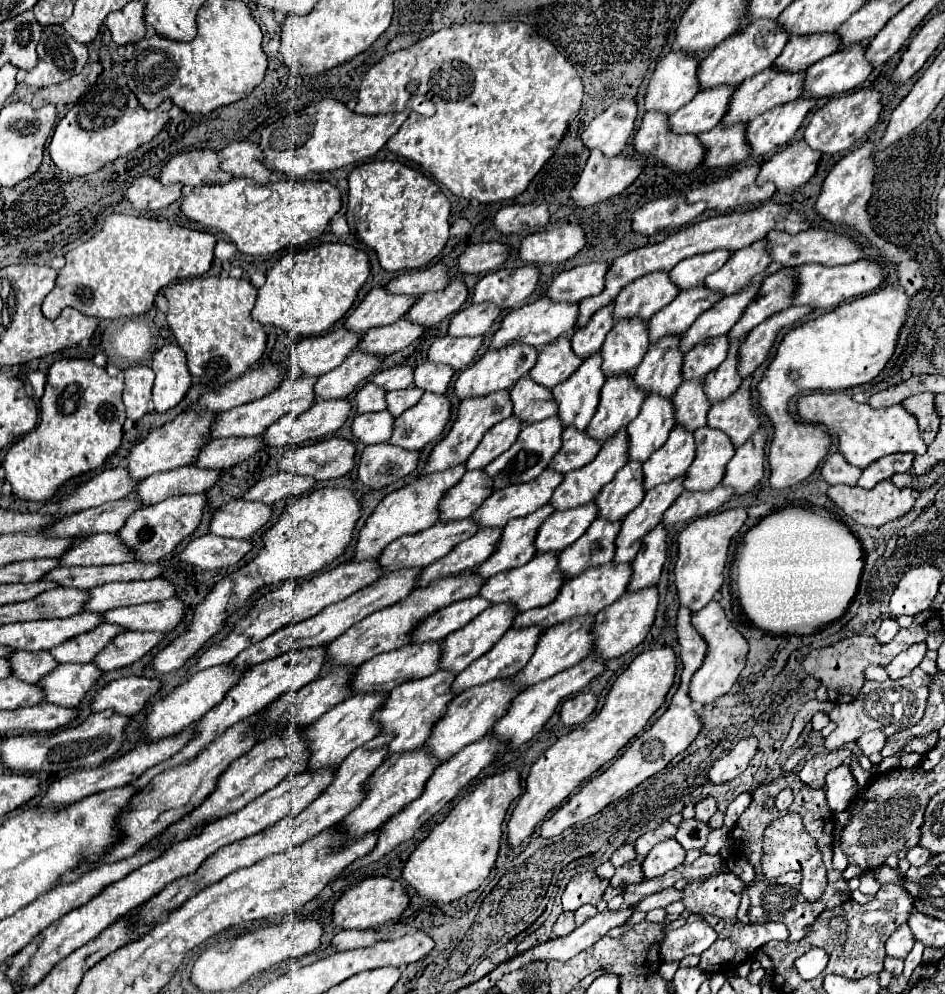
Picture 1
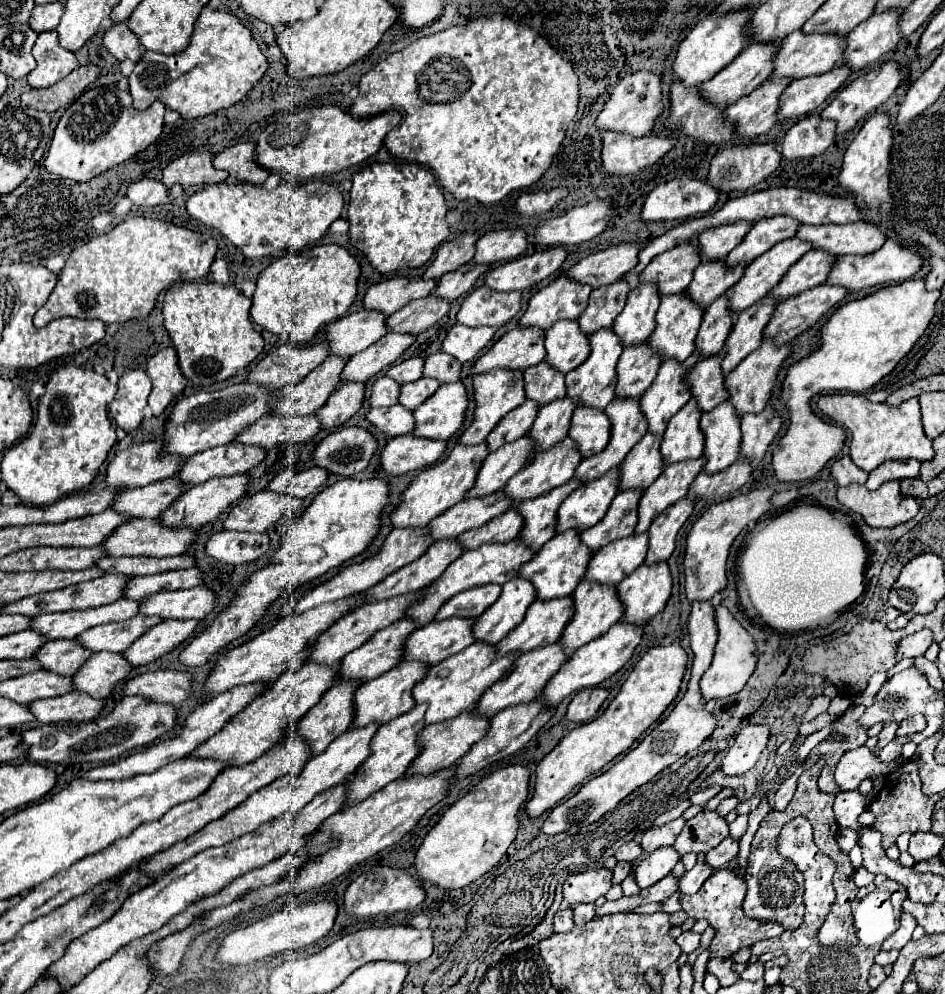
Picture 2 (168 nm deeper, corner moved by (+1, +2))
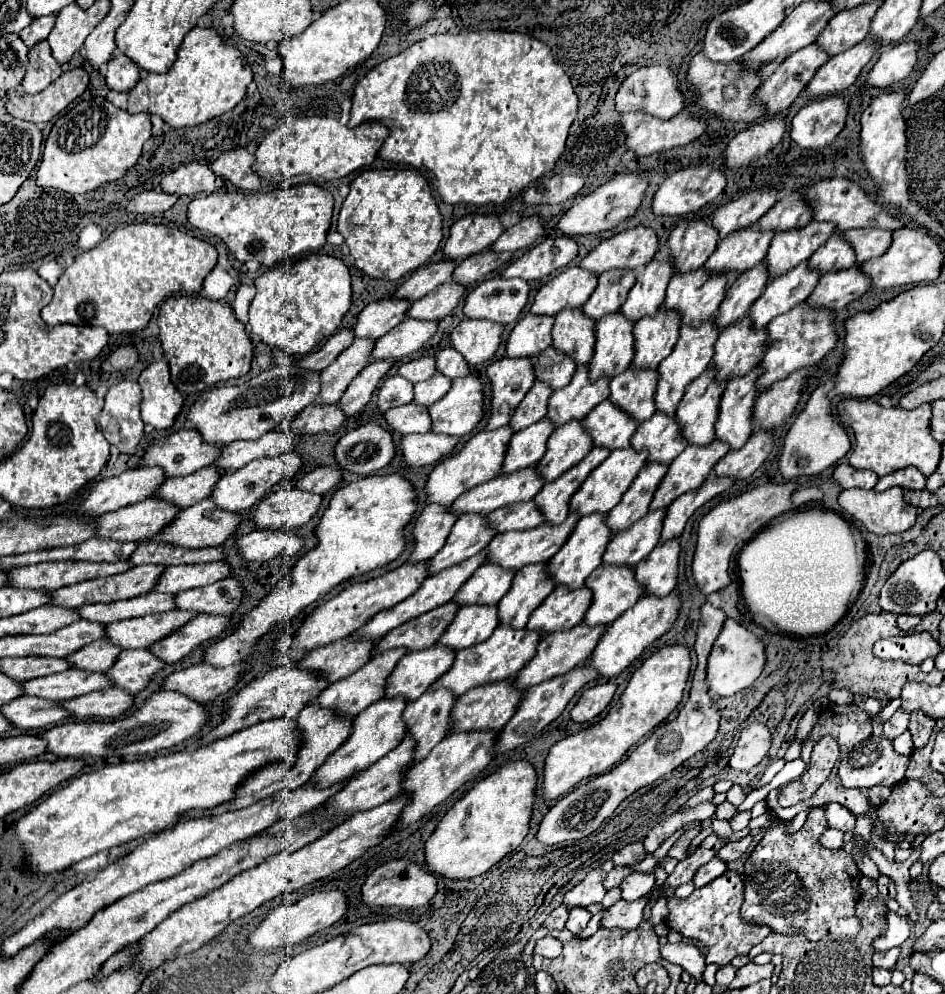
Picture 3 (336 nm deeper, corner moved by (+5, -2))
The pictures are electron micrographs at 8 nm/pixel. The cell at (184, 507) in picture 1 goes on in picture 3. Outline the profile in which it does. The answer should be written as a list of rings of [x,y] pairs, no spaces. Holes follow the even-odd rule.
[[[289,451],[289,453],[283,453],[283,455],[277,455],[275,459],[259,459],[259,461],[253,461],[245,467],[241,467],[239,471],[235,473],[229,473],[229,475],[221,475],[221,479],[217,481],[217,485],[213,487],[209,499],[217,505],[217,509],[221,511],[235,511],[235,513],[245,513],[247,509],[251,509],[257,501],[261,501],[269,491],[271,487],[285,479],[285,477],[291,477],[299,471],[301,467],[301,457],[295,453],[295,451]]]

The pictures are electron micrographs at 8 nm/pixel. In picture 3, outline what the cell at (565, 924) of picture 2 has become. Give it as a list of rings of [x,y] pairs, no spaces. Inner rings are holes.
[[[561,905],[561,907],[557,907],[547,919],[545,919],[545,927],[547,929],[565,929],[565,923],[567,923],[567,913],[569,913],[569,909],[565,907],[565,905]]]

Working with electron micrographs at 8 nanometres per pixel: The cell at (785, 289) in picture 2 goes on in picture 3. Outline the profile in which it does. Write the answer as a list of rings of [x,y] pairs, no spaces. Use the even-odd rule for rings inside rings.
[[[831,235],[831,239],[809,257],[807,267],[823,275],[829,271],[849,269],[853,263],[855,263],[853,249],[843,239],[837,239],[837,235]]]

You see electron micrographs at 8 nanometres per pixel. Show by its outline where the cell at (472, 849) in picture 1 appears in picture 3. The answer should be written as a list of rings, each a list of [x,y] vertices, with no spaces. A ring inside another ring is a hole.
[[[511,761],[481,779],[461,801],[457,801],[435,827],[425,843],[425,865],[431,873],[447,879],[471,879],[487,873],[505,855],[513,853],[529,829],[535,801],[537,775],[531,763]]]

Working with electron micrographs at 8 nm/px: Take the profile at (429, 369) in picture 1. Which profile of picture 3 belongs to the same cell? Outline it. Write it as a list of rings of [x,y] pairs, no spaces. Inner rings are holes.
[[[443,349],[435,357],[435,369],[437,369],[437,373],[441,373],[441,375],[445,375],[449,379],[459,379],[459,377],[469,375],[469,365],[453,349]]]

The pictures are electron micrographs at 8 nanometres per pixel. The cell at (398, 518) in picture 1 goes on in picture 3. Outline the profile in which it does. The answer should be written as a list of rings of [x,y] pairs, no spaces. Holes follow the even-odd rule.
[[[501,427],[497,431],[481,431],[463,445],[461,453],[457,453],[453,457],[447,457],[441,463],[437,463],[435,469],[429,473],[427,483],[423,487],[427,503],[437,503],[441,507],[451,507],[451,503],[461,493],[493,479],[499,473],[499,467],[503,463],[503,455],[505,455],[505,449],[507,449],[507,443],[509,443],[511,435],[513,435],[513,431],[509,427]]]

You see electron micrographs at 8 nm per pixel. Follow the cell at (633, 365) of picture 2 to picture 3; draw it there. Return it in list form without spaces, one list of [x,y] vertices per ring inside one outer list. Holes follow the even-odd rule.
[[[657,311],[653,319],[641,319],[641,323],[635,323],[633,335],[635,335],[635,355],[633,355],[631,367],[633,369],[657,369],[659,363],[667,355],[671,355],[673,345],[679,339],[677,319],[669,319],[669,315],[661,315],[661,311]]]

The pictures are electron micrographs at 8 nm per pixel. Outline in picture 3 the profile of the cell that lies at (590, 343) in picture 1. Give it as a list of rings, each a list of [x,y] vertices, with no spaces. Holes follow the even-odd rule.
[[[609,271],[609,275],[601,275],[593,295],[583,305],[583,313],[589,319],[599,321],[609,313],[619,311],[633,283],[635,283],[633,271],[629,271],[629,275],[625,275],[625,271]]]

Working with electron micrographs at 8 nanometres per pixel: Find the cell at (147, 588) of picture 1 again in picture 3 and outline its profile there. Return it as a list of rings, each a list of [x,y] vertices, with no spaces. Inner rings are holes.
[[[223,561],[217,563],[201,563],[201,565],[181,565],[169,567],[161,573],[153,589],[165,589],[159,593],[181,593],[195,587],[205,587],[215,581],[221,581],[229,575],[229,565]]]

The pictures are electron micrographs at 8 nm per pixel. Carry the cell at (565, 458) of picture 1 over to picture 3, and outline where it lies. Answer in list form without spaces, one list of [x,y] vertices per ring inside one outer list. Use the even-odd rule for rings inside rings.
[[[607,399],[601,401],[597,407],[593,407],[593,411],[589,411],[581,419],[581,423],[583,423],[585,431],[589,433],[589,437],[593,439],[593,445],[605,447],[609,451],[629,447],[629,439],[631,439],[633,431],[637,429]]]

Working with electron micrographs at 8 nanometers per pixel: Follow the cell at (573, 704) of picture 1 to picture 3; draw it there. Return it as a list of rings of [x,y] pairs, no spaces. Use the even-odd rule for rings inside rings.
[[[613,683],[595,685],[595,687],[585,689],[581,693],[579,701],[575,703],[575,707],[571,709],[571,719],[575,723],[589,723],[589,721],[593,721],[611,703],[611,699],[615,695],[615,689],[617,687]]]

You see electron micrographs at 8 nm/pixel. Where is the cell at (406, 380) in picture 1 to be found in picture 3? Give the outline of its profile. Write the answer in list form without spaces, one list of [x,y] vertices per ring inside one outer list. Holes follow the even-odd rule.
[[[427,355],[427,357],[421,357],[421,359],[413,359],[413,361],[401,363],[397,367],[397,375],[405,377],[411,383],[425,381],[425,379],[429,379],[429,377],[435,375],[435,359]]]

